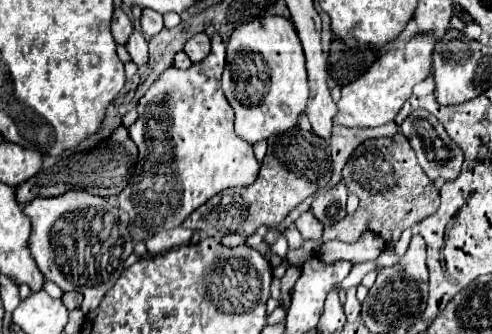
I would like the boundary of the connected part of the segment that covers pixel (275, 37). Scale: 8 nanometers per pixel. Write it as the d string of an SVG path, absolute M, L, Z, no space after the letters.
M260 17L250 23L244 23L232 33L232 37L226 43L226 69L222 75L222 89L230 103L230 107L236 113L234 129L236 135L250 145L268 139L278 133L286 133L290 129L298 127L300 117L308 109L308 79L306 79L306 61L302 53L300 39L296 35L294 25L284 17Z

